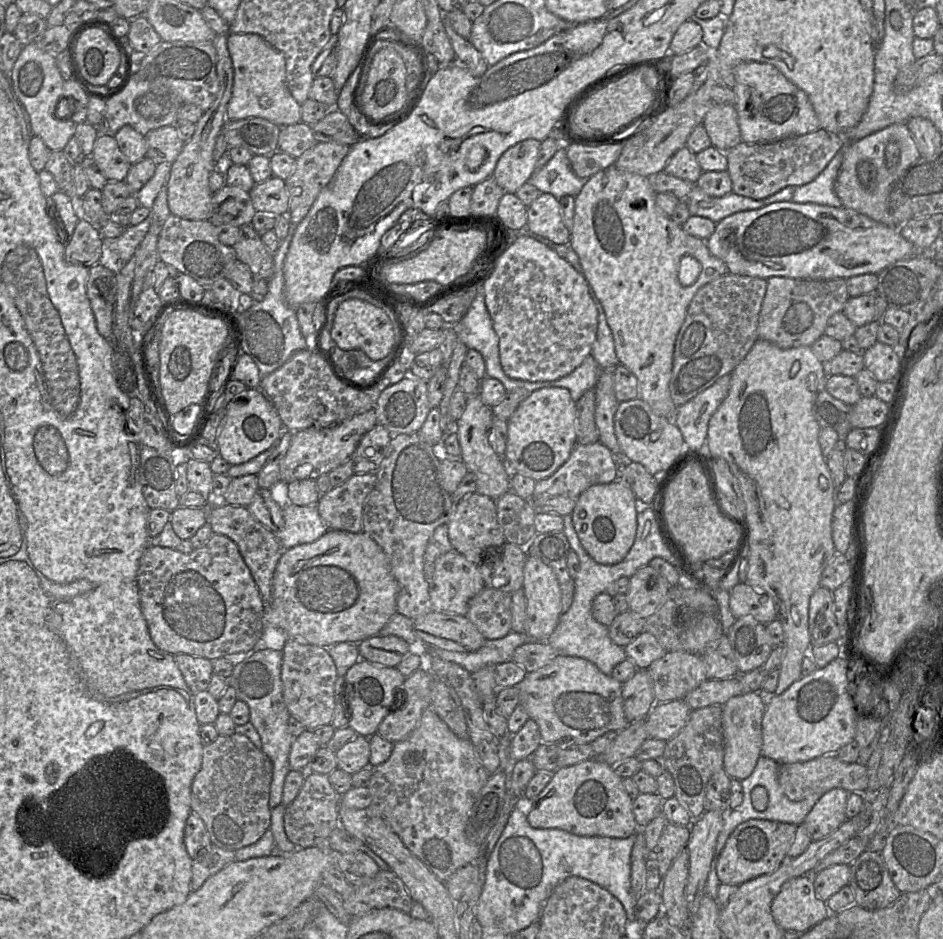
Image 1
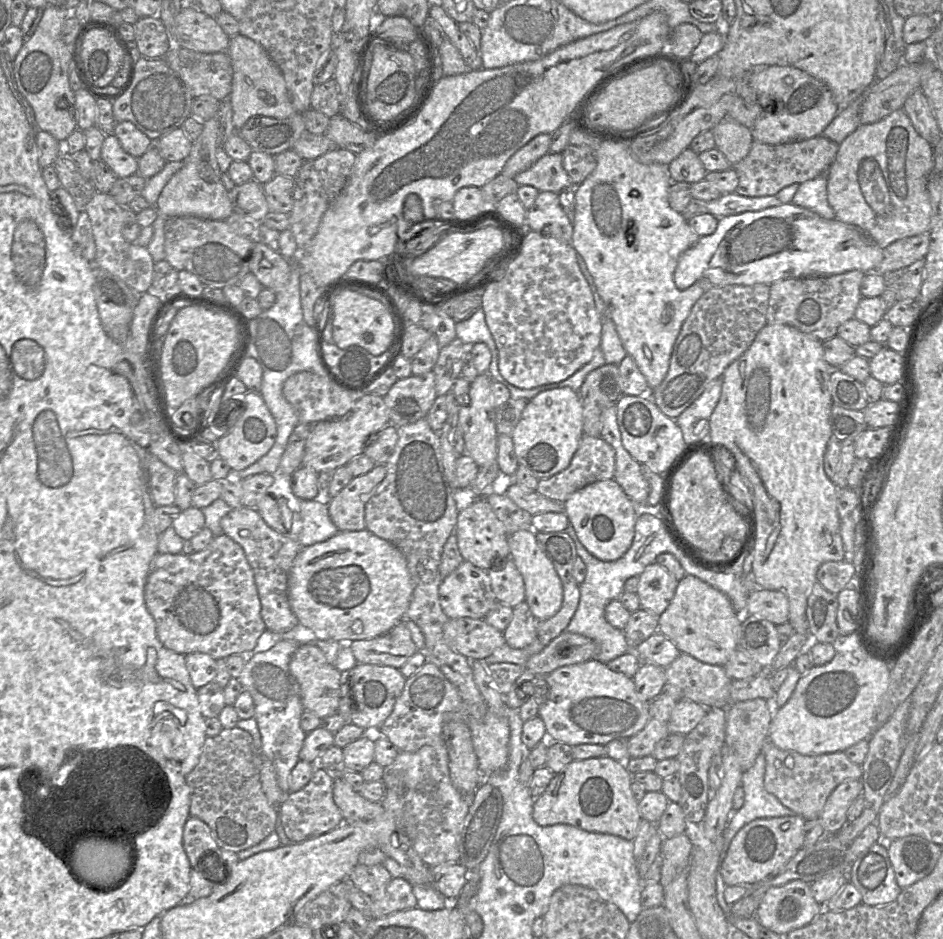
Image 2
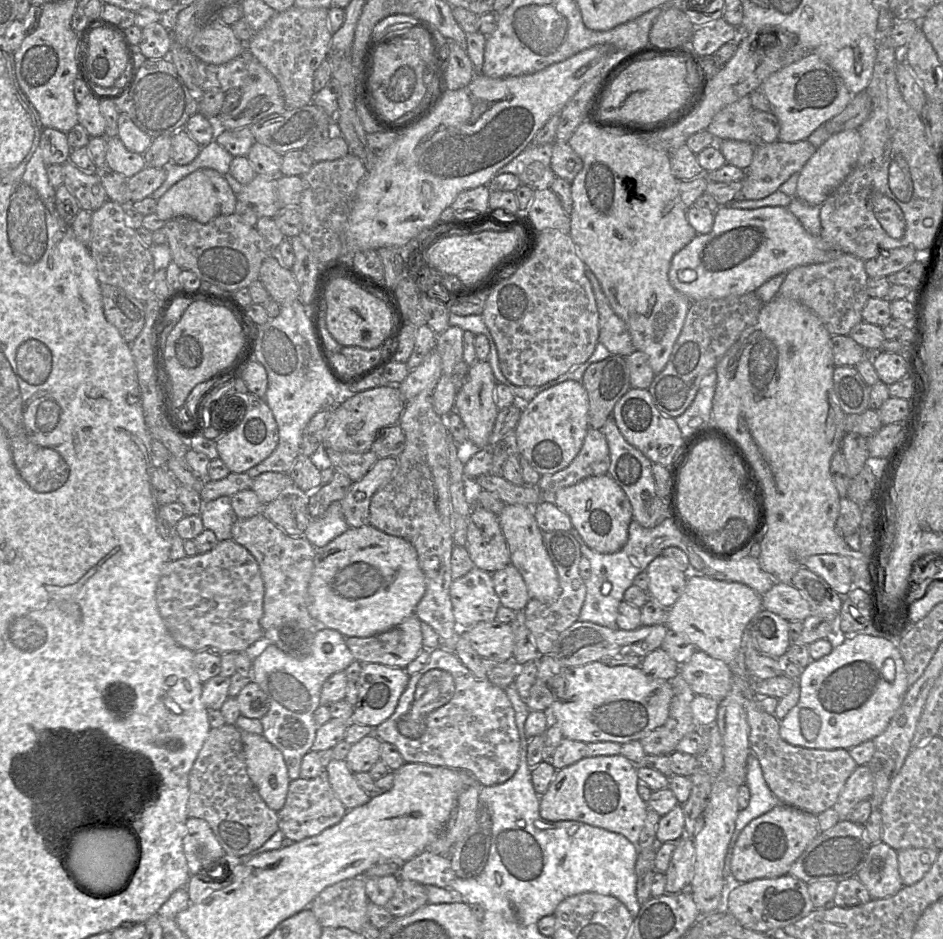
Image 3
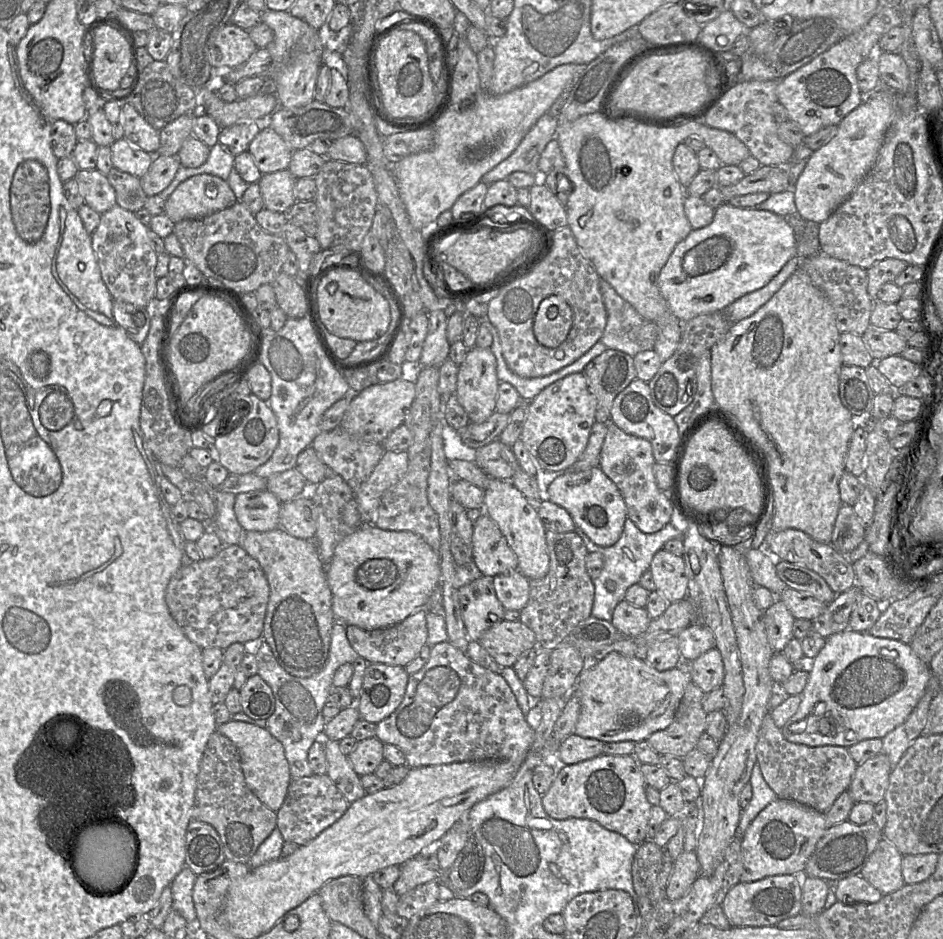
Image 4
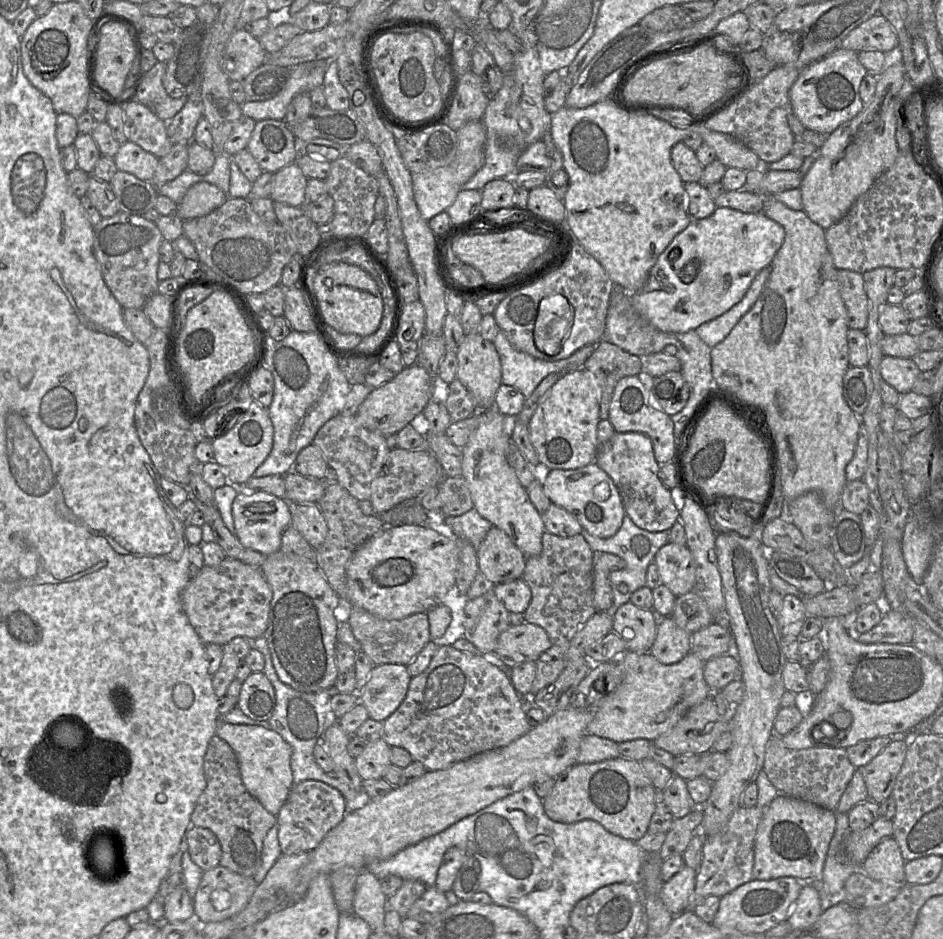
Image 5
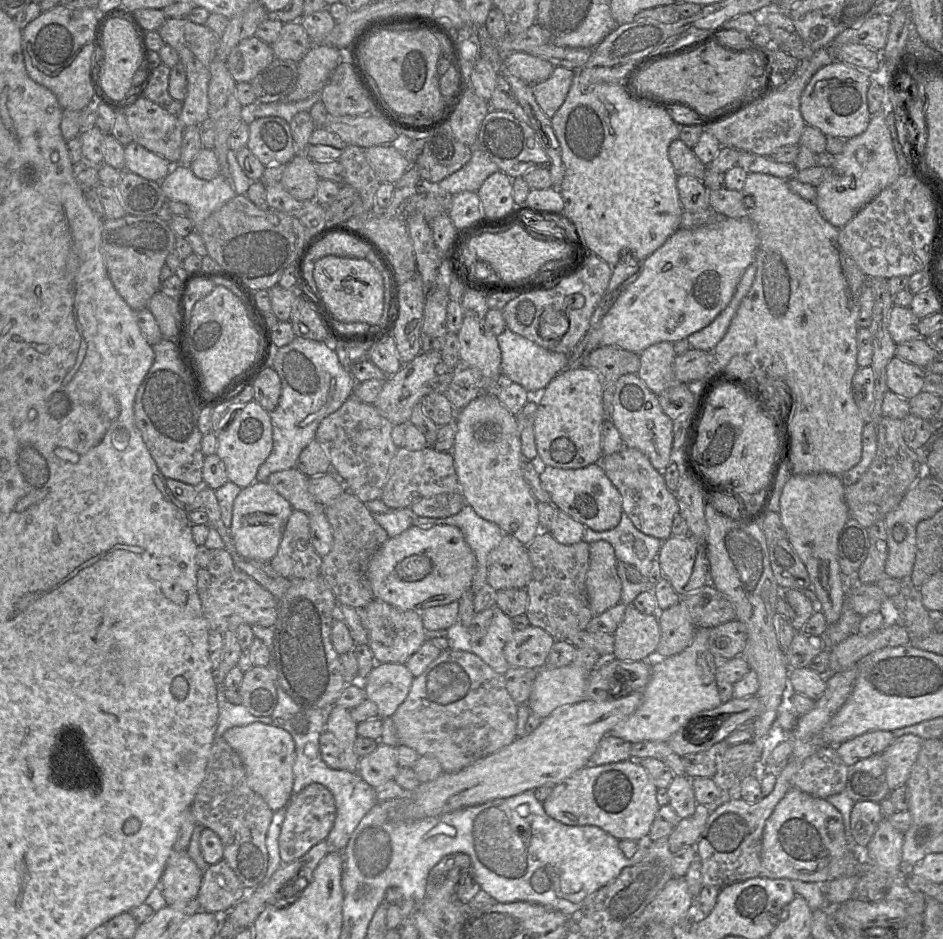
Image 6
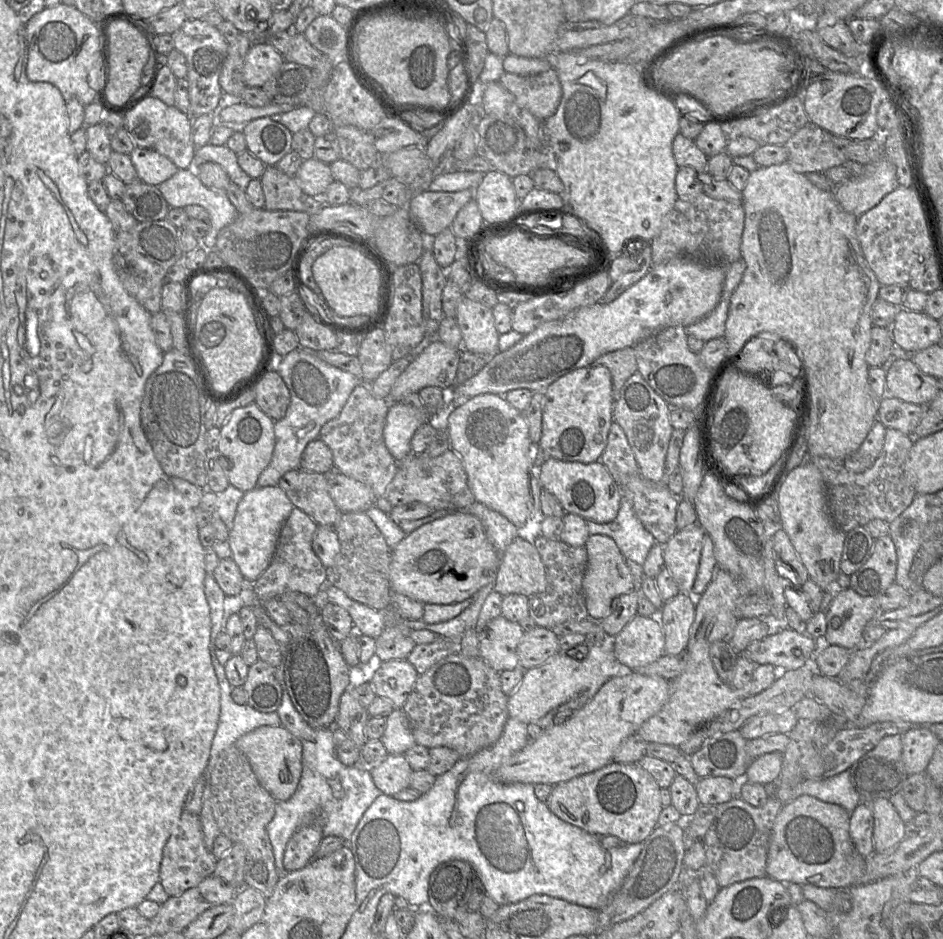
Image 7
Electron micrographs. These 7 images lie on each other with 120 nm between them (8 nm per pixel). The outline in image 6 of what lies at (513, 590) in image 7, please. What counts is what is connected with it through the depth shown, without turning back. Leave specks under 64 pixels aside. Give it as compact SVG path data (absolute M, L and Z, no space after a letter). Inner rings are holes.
M504 534L488 555L487 574L487 582L496 591L526 589L532 578L527 545L510 534Z

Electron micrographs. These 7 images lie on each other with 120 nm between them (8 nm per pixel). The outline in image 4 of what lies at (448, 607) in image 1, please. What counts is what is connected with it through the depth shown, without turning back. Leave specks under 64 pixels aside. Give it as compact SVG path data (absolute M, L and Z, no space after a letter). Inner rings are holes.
M482 576L458 589L458 600L468 637L478 641L494 624L504 620L505 608L498 600L493 577Z

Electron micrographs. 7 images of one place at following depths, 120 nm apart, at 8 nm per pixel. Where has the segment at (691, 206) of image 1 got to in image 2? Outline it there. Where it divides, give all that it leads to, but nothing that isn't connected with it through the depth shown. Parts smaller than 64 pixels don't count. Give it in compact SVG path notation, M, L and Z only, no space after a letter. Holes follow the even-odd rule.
M732 192L729 194L722 194L718 199L707 202L707 210L708 213L715 217L723 218L743 212L759 211L781 204L781 201L775 195L745 197Z

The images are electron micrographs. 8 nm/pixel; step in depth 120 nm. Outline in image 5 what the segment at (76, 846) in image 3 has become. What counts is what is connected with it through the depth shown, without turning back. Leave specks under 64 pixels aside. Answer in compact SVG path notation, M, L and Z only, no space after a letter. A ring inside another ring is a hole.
M100 832L92 836L85 848L91 874L100 883L116 882L111 876L121 872L126 864L125 849L120 838L116 834Z

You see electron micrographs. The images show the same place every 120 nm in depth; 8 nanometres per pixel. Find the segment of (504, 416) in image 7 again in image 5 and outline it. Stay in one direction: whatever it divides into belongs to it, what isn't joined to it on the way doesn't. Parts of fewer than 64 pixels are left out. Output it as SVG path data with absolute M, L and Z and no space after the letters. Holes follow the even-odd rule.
M495 407L478 412L480 424L462 448L462 477L469 488L474 508L492 525L503 530L526 558L536 556L542 551L544 523L542 515L531 503L526 488L520 484L507 462L510 437L504 431L504 415Z

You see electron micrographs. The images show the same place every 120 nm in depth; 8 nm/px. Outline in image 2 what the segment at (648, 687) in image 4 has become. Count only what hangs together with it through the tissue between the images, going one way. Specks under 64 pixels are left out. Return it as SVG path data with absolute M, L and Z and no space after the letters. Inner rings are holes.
M596 659L557 668L542 677L545 679L548 692L539 706L538 716L545 724L546 739L549 742L563 742L571 747L579 744L606 745L614 739L629 739L640 732L648 721L649 703L639 697L633 678L612 671Z

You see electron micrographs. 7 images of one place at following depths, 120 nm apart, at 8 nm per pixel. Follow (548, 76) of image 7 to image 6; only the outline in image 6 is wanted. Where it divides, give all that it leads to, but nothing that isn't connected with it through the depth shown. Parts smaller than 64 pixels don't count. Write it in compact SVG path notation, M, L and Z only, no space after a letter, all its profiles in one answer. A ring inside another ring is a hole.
M555 66L548 79L530 84L537 103L548 118L552 119L564 103L574 75L575 70Z

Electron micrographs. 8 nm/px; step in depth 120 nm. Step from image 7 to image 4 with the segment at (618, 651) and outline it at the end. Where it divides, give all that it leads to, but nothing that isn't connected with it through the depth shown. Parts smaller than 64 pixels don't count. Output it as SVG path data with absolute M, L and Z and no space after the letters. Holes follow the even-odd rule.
M623 600L616 606L611 623L625 637L635 638L647 630L651 620L646 608Z

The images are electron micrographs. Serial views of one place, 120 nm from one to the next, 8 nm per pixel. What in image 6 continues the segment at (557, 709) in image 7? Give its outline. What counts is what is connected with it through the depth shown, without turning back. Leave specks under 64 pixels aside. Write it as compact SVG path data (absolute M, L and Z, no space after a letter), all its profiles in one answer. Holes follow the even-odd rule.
M573 664L538 669L526 703L531 713L544 719L558 707L584 700L589 673Z

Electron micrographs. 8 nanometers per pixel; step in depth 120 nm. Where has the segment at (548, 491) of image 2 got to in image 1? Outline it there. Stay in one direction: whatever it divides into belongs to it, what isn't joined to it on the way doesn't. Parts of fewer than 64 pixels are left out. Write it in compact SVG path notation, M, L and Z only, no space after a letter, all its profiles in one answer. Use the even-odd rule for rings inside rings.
M600 441L587 445L577 443L568 460L551 476L536 481L531 499L525 500L530 500L533 504L533 501L545 501L558 495L577 499L587 488L611 483L617 479L619 479L619 463L608 447Z

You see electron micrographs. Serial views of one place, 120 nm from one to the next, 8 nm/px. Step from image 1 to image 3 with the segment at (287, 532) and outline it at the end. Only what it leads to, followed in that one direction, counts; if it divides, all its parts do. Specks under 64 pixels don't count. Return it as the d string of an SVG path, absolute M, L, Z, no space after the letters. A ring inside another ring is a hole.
M340 501L333 502L323 516L310 519L304 537L316 548L322 548L349 529Z

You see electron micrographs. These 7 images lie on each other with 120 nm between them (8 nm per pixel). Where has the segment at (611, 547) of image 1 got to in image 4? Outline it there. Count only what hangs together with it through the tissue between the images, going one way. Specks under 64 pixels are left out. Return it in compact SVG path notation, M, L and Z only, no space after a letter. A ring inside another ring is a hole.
M600 467L580 472L564 472L557 476L547 489L547 498L567 510L577 527L595 544L609 547L621 537L628 517L627 507L616 484Z

